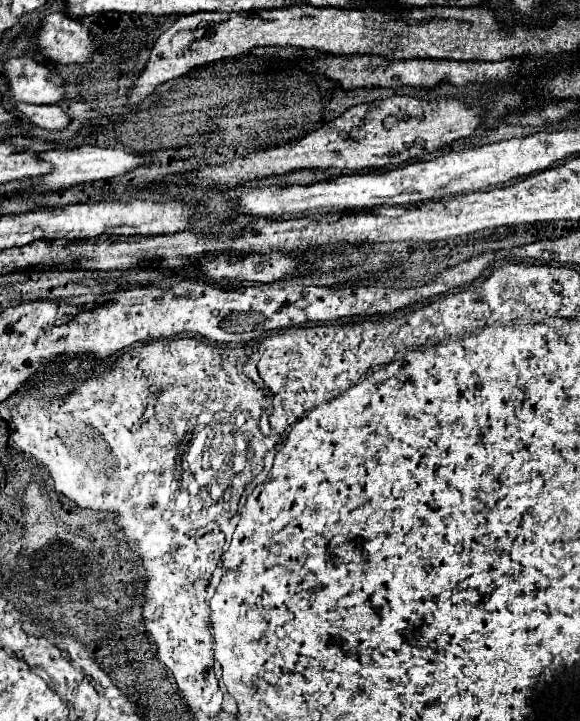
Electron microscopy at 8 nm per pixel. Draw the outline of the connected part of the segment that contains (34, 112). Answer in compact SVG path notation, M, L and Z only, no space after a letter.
M18 104L18 112L22 112L32 124L46 130L64 130L72 122L72 118L60 106Z

